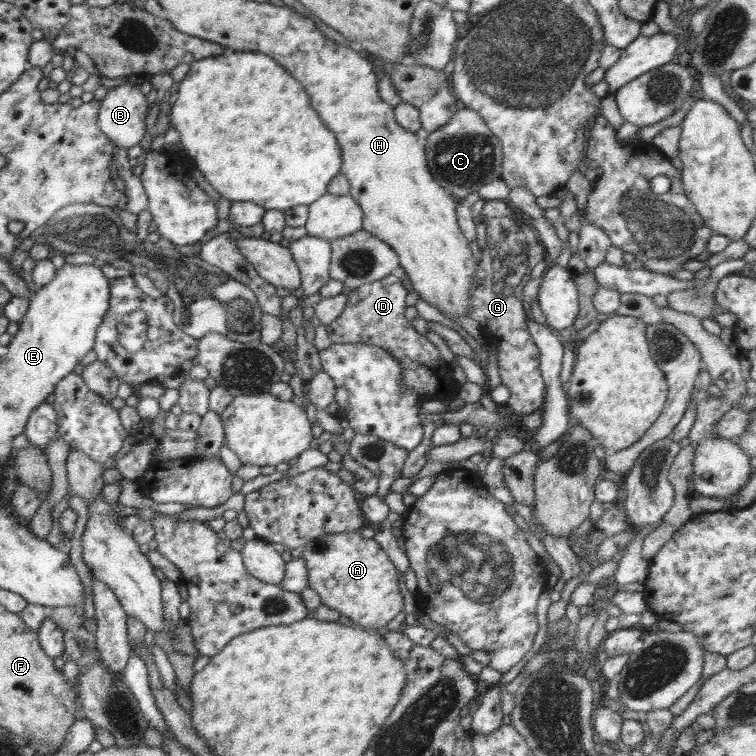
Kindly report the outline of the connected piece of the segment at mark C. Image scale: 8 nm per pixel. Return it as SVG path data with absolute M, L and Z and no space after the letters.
M462 107L440 131L430 133L422 142L432 177L458 200L479 192L485 184L501 179L503 172L502 144L476 111Z

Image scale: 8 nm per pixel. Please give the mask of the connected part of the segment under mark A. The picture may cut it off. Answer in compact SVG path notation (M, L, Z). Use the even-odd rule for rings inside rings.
M360 532L322 535L303 546L302 558L308 569L308 586L320 595L322 605L350 618L356 626L377 630L387 626L403 610L398 569L373 538L364 537Z

